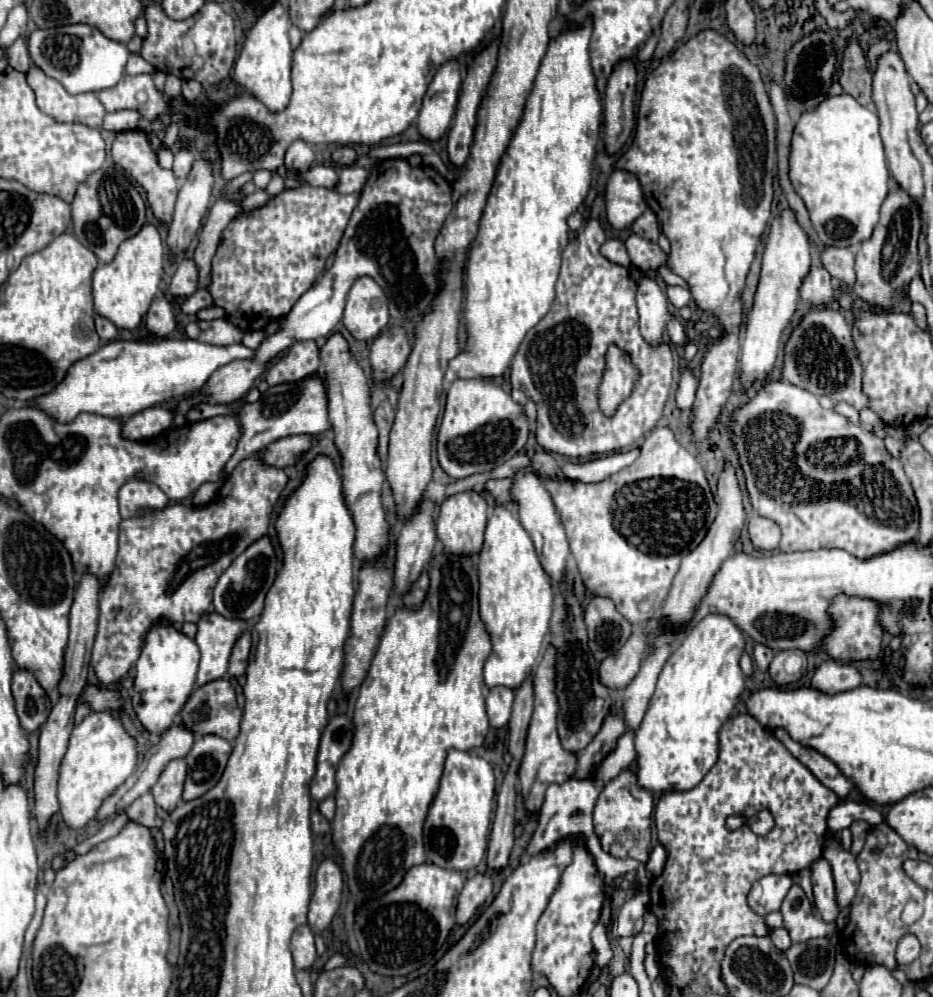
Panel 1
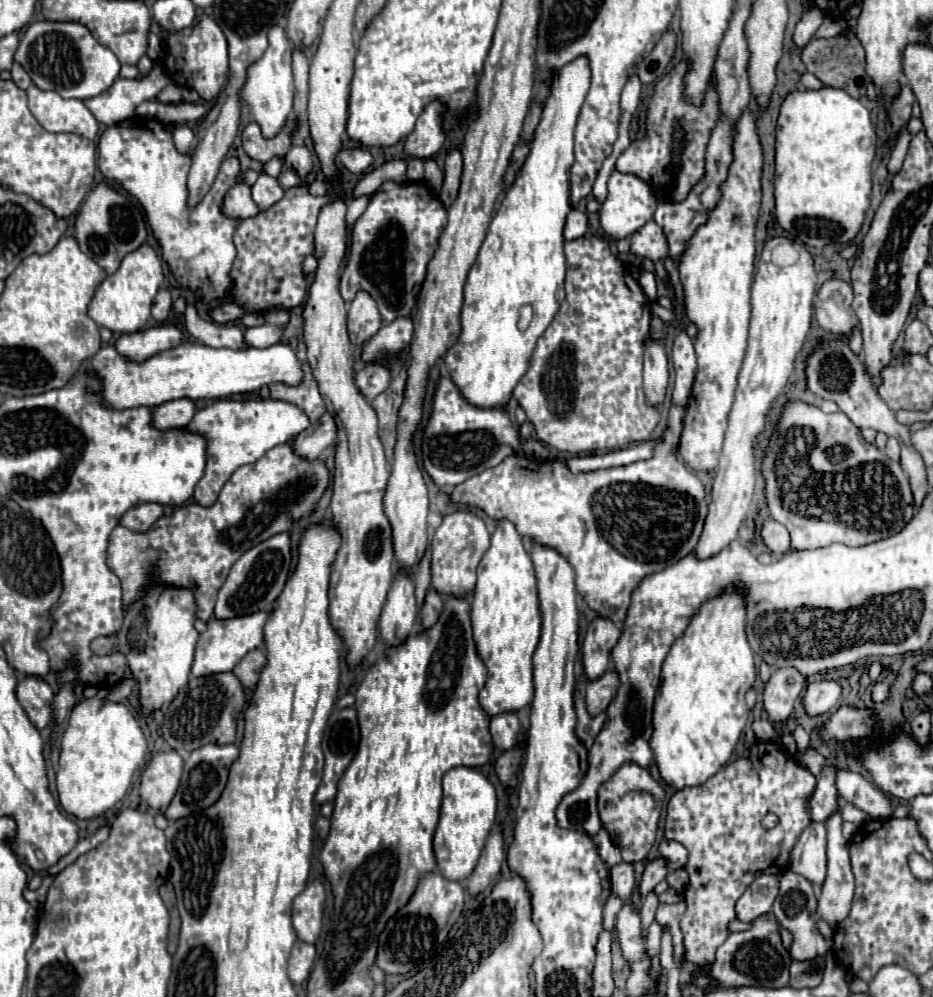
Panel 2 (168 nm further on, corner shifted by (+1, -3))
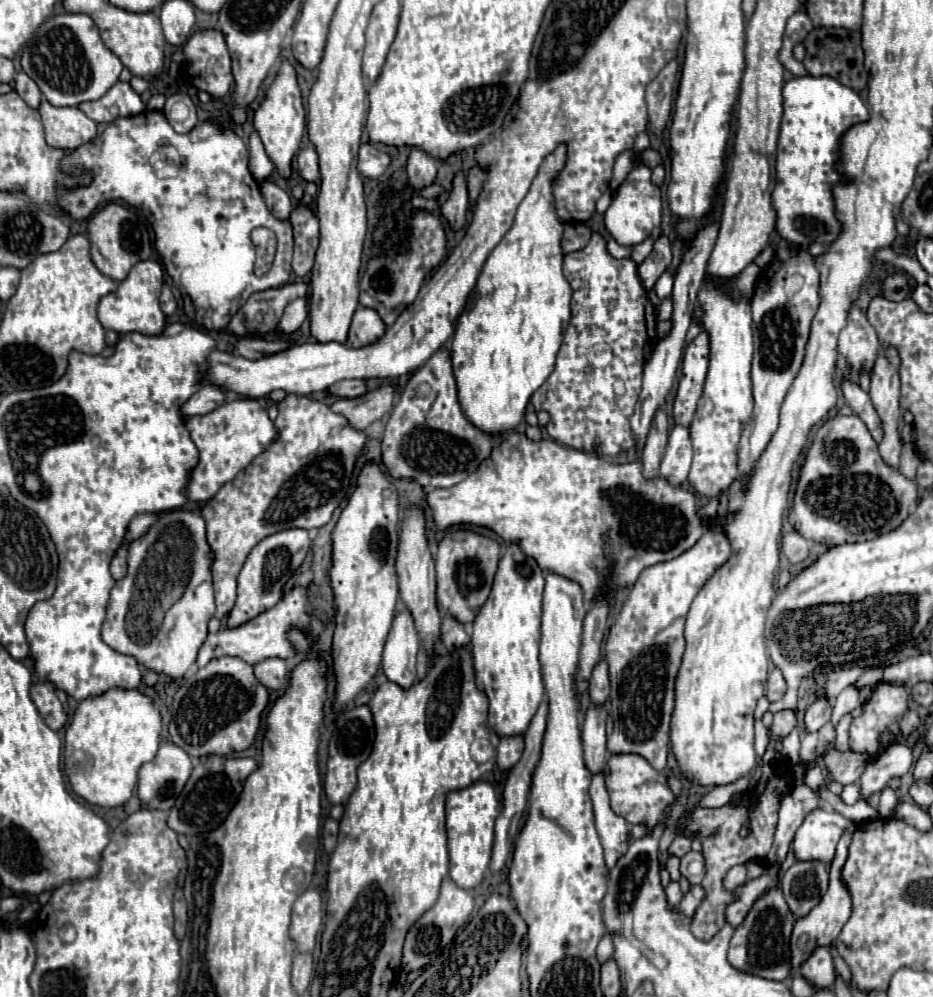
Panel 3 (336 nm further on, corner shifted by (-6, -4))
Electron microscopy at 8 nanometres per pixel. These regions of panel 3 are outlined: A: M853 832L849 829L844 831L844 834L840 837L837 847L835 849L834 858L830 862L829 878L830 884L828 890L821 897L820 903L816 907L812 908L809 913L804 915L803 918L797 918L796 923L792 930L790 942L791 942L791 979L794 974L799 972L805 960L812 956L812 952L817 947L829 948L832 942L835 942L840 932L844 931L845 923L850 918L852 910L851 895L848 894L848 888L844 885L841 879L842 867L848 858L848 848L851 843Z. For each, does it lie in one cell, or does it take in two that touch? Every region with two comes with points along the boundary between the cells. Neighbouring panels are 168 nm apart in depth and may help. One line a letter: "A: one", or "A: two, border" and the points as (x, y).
A: one

